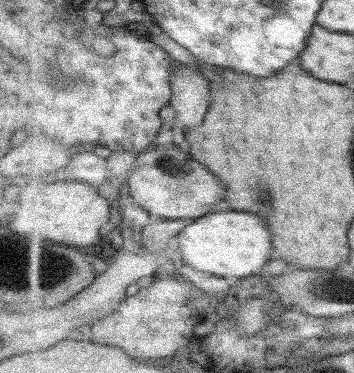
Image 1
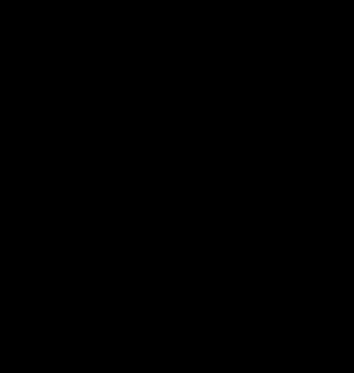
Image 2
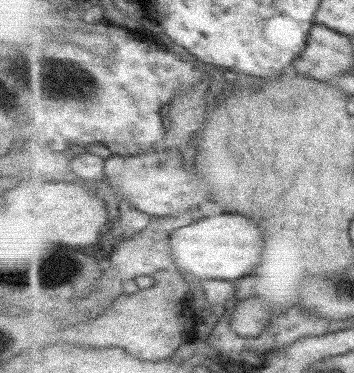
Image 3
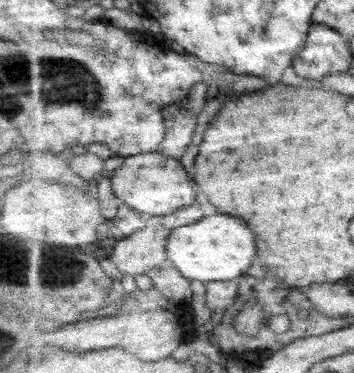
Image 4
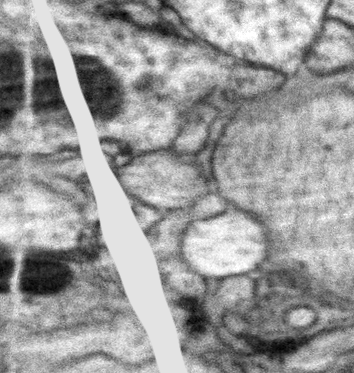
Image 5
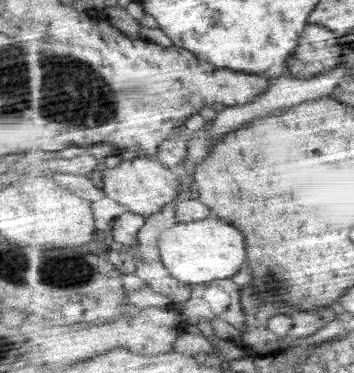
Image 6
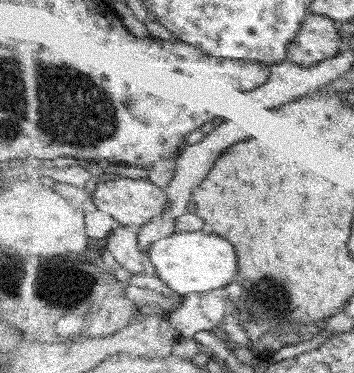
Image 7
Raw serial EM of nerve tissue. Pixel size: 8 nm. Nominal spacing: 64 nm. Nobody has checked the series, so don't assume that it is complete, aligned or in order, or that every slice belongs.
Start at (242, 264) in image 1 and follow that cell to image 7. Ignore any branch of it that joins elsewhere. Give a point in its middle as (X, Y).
(191, 262)

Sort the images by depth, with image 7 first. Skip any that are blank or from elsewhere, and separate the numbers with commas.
7, 6, 5, 4, 3, 1

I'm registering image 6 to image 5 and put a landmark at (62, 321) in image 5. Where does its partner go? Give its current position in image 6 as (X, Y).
(83, 314)

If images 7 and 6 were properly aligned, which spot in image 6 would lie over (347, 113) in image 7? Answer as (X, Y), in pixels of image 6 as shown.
(343, 125)

